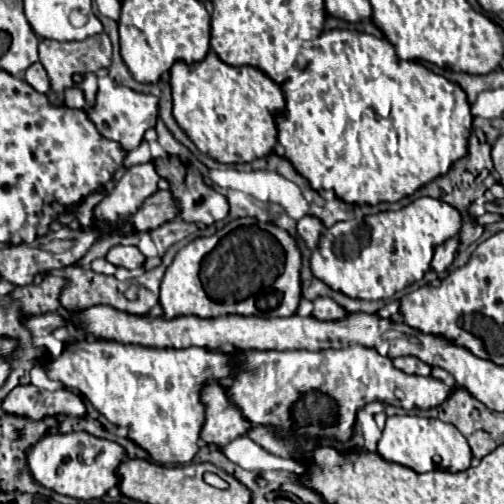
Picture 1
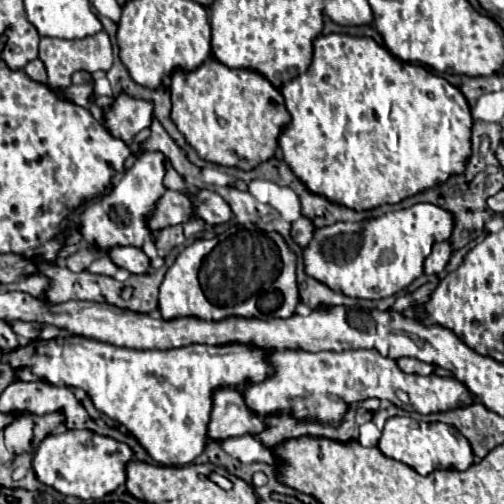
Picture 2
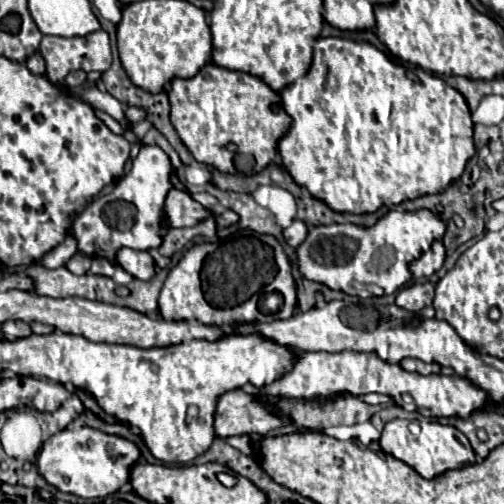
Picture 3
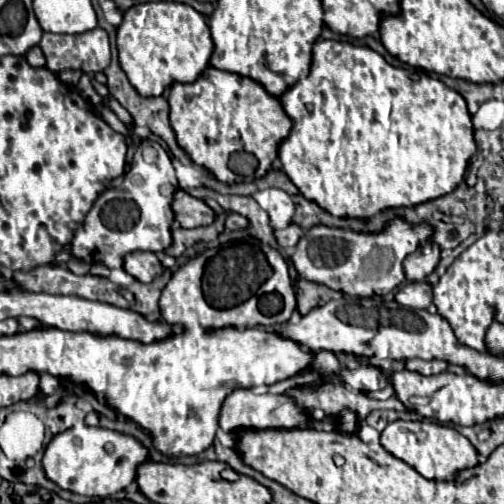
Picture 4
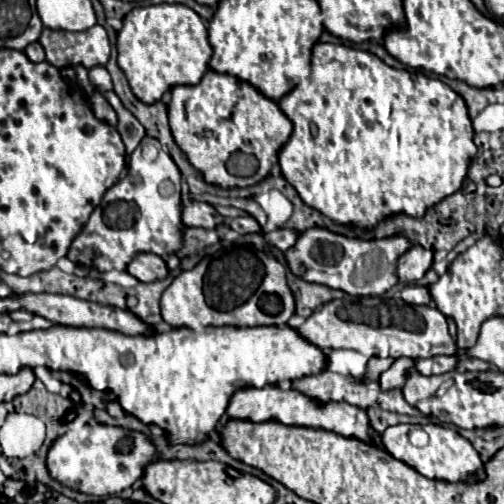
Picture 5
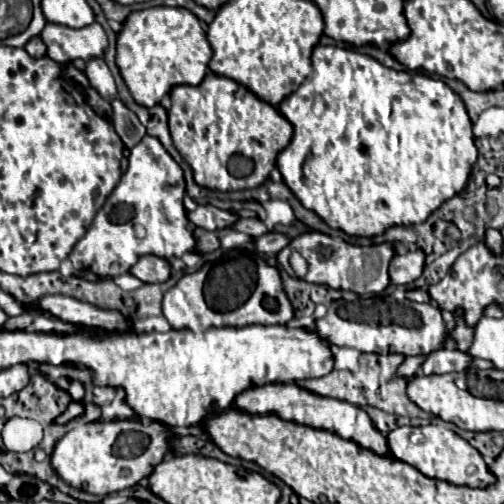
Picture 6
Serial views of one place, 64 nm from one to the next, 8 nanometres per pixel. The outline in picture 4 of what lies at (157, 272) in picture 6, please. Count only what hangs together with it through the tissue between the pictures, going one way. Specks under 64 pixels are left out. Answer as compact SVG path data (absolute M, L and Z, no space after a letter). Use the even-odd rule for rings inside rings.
M132 252L124 260L124 270L140 282L152 282L164 272L160 260L154 252Z

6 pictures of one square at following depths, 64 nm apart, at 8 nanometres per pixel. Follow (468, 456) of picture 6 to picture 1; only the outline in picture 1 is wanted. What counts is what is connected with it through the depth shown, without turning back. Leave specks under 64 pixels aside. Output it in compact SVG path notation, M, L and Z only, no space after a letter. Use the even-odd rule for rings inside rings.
M390 416L378 442L378 454L384 460L398 462L416 472L430 472L436 468L462 472L468 470L472 462L472 452L466 438L452 424L420 416Z

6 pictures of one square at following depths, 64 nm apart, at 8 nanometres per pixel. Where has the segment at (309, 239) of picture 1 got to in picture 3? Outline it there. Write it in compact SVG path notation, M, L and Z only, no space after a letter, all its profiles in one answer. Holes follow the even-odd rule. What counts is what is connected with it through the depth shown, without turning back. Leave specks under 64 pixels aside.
M294 220L288 228L284 228L284 232L282 232L282 236L284 236L284 240L292 246L292 248L296 248L304 238L306 238L306 234L308 234L308 226L304 224L304 222L300 222L300 220Z

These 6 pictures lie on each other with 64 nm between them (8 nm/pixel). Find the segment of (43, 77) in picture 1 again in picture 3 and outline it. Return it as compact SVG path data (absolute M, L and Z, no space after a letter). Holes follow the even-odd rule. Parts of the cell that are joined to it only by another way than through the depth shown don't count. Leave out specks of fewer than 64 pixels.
M34 52L34 54L26 60L26 66L28 66L34 74L44 74L44 68L46 68L44 58L40 56L40 52Z

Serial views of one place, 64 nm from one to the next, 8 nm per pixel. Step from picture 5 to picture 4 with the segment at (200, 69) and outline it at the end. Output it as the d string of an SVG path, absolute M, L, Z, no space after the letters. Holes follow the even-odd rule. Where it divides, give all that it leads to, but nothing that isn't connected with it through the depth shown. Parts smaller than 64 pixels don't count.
M182 2L136 4L124 12L124 22L118 28L120 66L140 96L162 96L164 88L174 82L198 80L200 72L208 68L212 48L204 16Z

